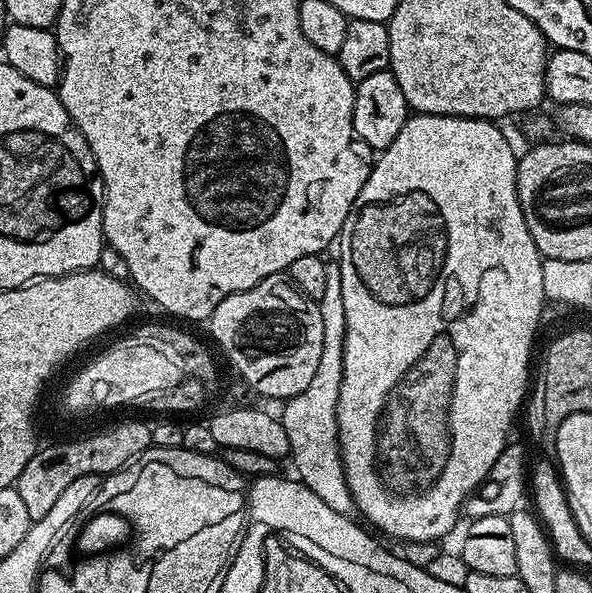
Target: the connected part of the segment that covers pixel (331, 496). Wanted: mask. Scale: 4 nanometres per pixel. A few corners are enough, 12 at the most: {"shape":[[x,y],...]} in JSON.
{"shape":[[341,265],[317,303],[323,353],[279,418],[296,478],[327,509],[358,514],[341,460]]}

